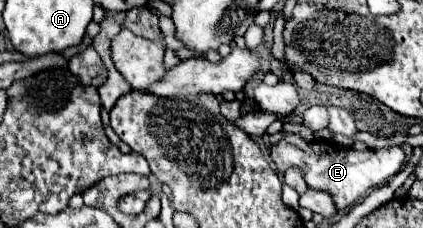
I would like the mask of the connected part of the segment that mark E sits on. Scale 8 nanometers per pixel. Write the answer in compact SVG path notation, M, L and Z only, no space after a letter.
M285 132L281 142L271 146L271 160L275 162L279 172L285 172L289 166L301 170L309 188L331 194L335 206L343 210L347 206L357 204L371 190L375 190L381 182L393 178L405 164L405 152L401 150L401 146L357 152L353 148L339 148L329 140L307 142L299 134Z

